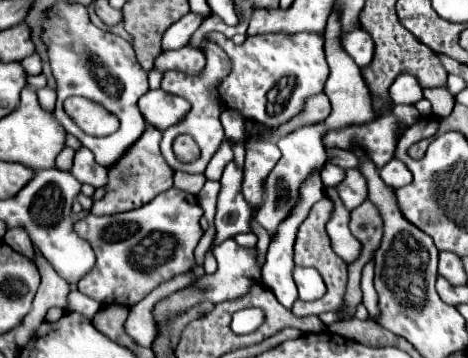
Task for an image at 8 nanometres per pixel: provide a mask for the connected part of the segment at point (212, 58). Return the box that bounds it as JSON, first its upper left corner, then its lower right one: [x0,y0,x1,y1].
[161,40,231,174]

